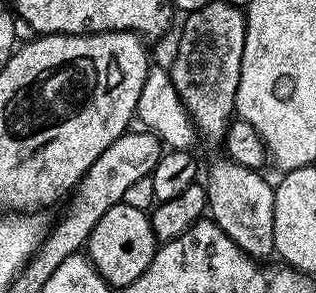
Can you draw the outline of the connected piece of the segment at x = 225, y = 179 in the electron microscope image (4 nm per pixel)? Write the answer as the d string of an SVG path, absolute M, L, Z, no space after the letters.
M220 155L211 165L207 173L205 188L207 190L207 208L210 220L216 221L251 257L267 259L275 253L275 240L273 239L273 203L275 191L272 182L263 178L264 174L257 169L241 167L236 161L226 155Z

